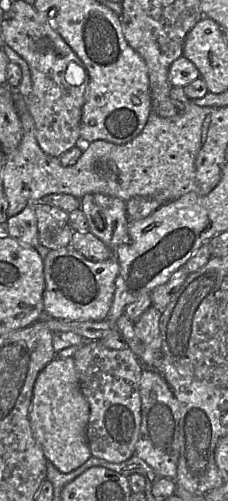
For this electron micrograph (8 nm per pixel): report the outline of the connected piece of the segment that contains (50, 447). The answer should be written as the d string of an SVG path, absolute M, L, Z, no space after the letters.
M56 356L36 378L29 422L45 458L61 472L71 472L92 457L86 435L89 413L89 404L80 390L73 357Z

